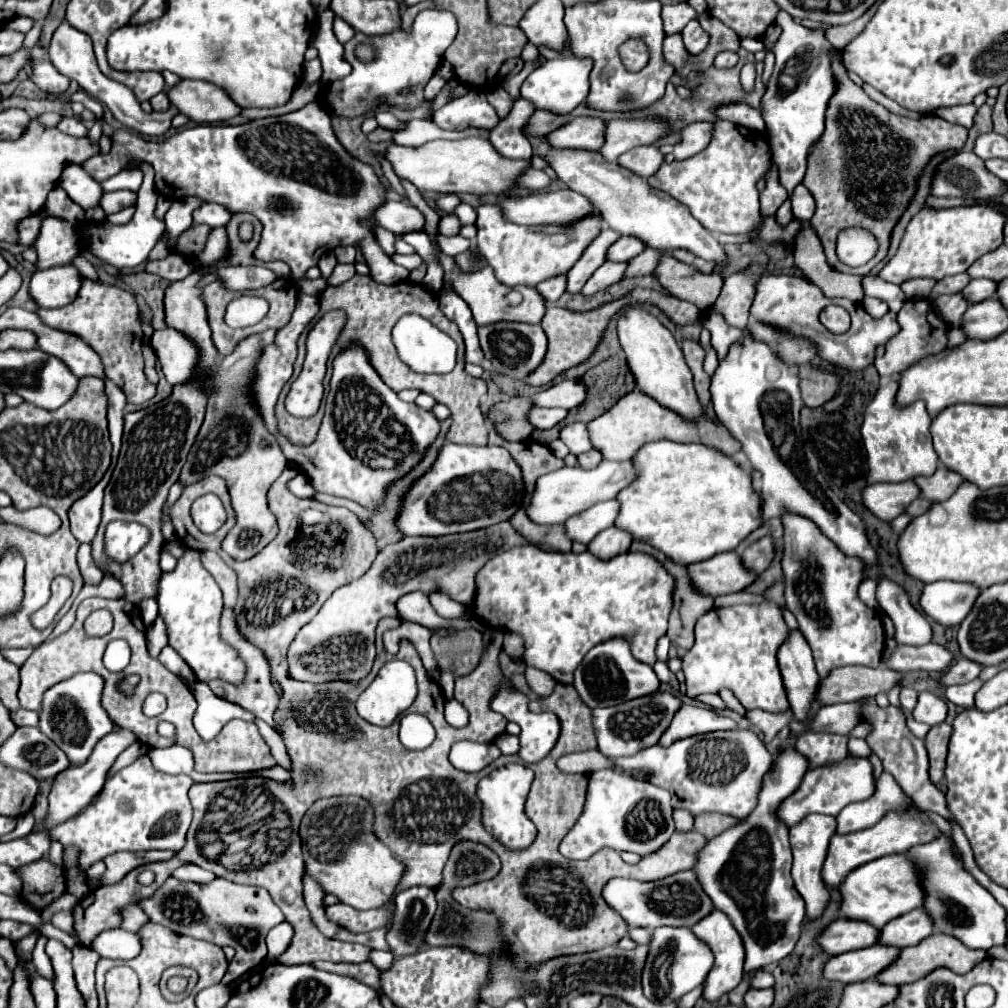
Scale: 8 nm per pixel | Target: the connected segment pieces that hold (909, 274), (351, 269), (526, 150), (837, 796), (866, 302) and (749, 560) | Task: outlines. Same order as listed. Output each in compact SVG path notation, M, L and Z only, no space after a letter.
M989 206L925 210L911 218L899 250L895 256L877 272L877 276L891 284L903 284L911 278L935 278L965 272L979 256L999 248L1003 244L1005 216Z
M337 264L335 270L331 272L331 276L327 278L327 284L329 284L329 286L343 284L343 282L347 282L349 278L353 278L353 274L355 274L355 266L353 266L353 264Z
M517 98L511 114L499 122L491 132L489 132L489 142L495 146L495 150L507 158L531 158L533 148L523 136L523 126L535 112L535 106L525 100Z
M847 756L847 758L843 758L843 762L811 768L809 774L805 774L799 790L781 804L777 816L787 826L795 826L797 822L801 822L801 818L809 816L809 814L837 816L847 804L867 800L873 792L875 792L875 782L873 782L873 766L871 766L871 762L867 758Z
M865 296L863 298L863 308L865 308L865 312L867 314L871 314L873 318L883 318L885 314L887 314L887 306L885 306L885 302L881 302L879 298L869 298L869 296Z
M763 536L753 546L747 546L741 554L743 564L755 574L763 574L775 558L775 542L771 536Z

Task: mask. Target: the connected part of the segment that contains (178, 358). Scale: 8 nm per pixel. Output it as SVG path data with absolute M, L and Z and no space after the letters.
M171 328L155 330L151 336L151 348L155 350L169 384L183 384L193 378L199 350L181 332Z

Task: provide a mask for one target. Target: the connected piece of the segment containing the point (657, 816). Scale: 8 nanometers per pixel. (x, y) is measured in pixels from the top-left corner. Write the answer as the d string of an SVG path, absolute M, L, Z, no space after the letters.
M597 770L589 776L585 810L571 832L563 838L559 850L571 860L587 860L603 846L645 856L659 850L675 832L671 814L671 794L667 790L615 770Z

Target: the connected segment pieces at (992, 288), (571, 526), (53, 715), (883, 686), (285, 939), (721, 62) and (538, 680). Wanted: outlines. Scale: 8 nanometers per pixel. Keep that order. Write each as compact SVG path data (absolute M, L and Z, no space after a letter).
M981 278L981 280L971 280L967 284L967 288L963 290L963 296L969 302L981 302L981 300L993 298L995 292L997 292L997 284L995 282L989 282L987 278Z
M617 500L599 502L599 504L591 506L589 510L581 512L581 514L577 514L565 522L567 536L573 542L589 544L595 538L595 534L599 534L601 530L615 524L617 514L619 514L619 502Z
M75 674L43 694L37 728L51 738L73 764L83 764L93 752L93 746L105 734L113 732L113 722L101 706L101 690L103 682L99 674Z
M843 666L825 678L817 690L817 700L823 704L855 702L863 698L873 698L879 692L889 692L895 684L903 680L901 672L889 670L885 666Z
M281 922L269 930L269 934L267 934L267 948L269 948L267 962L269 964L277 962L277 958L289 948L291 938L293 938L293 926L289 922Z
M724 51L715 56L713 64L716 68L732 68L737 64L738 60L737 53L735 58L735 53Z
M529 667L525 670L525 678L530 688L539 696L549 696L555 688L555 679L537 668Z

